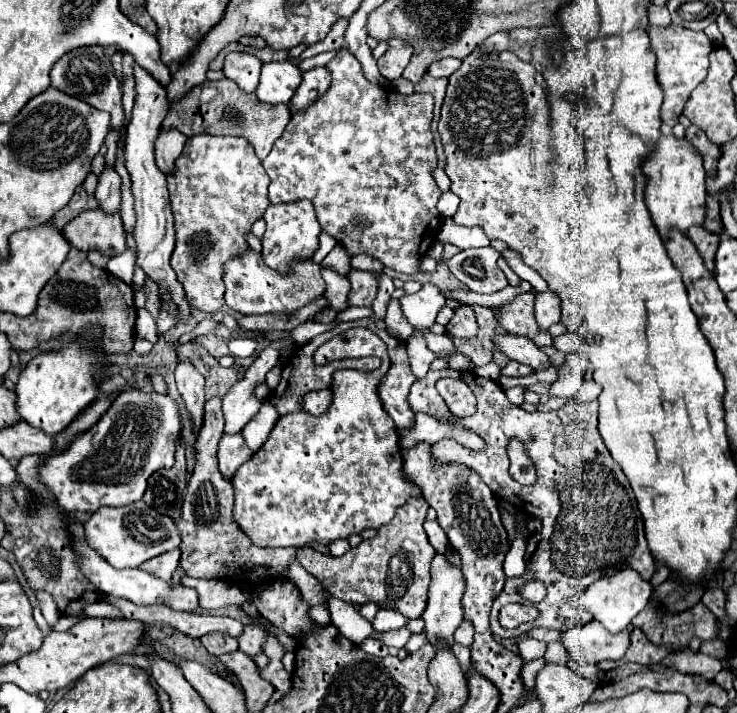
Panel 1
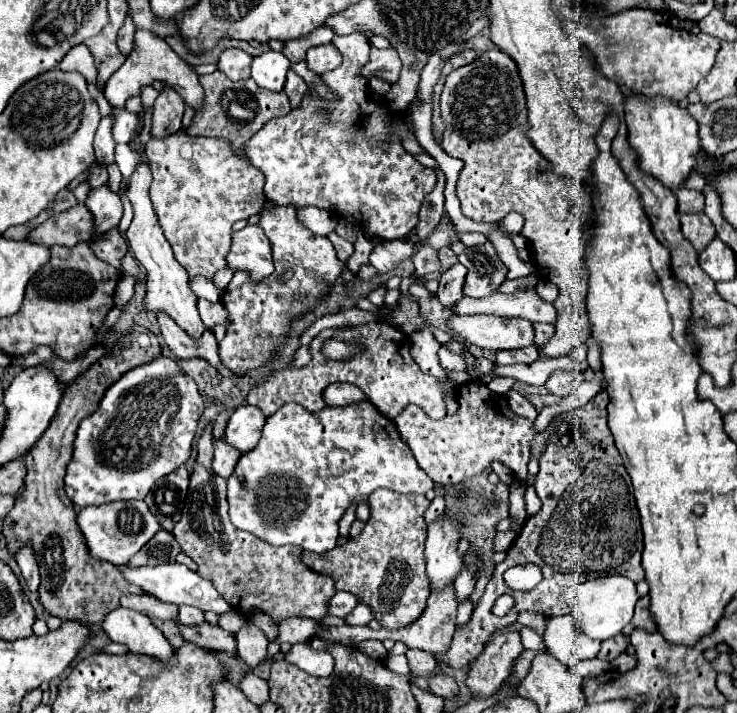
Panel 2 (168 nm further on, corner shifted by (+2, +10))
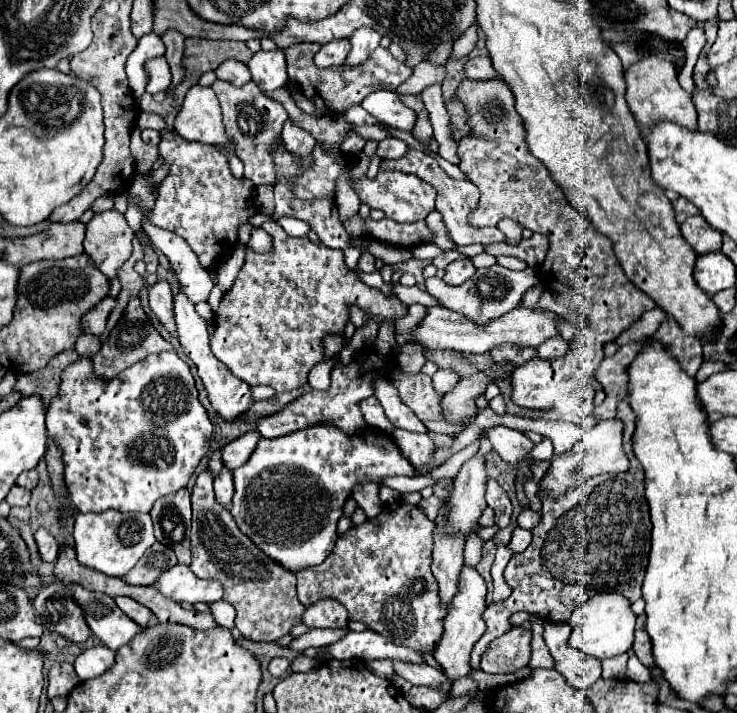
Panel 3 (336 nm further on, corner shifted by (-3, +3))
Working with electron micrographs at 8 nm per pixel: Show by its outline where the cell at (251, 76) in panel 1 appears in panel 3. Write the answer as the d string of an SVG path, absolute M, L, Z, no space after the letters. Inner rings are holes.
M226 61L216 69L218 79L228 81L232 85L244 85L250 81L250 71L246 67L246 63L238 63L238 61Z

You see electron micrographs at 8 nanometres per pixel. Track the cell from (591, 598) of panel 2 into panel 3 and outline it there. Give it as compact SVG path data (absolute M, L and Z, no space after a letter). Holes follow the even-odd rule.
M602 593L590 597L586 603L574 609L572 617L566 621L572 627L568 645L596 659L608 659L622 653L628 653L634 641L634 623L636 615L630 609L630 601L620 593Z

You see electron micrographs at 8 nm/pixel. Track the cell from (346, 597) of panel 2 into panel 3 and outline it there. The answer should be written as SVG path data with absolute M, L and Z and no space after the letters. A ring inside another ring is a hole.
M324 599L322 603L316 603L314 607L308 607L302 615L302 621L308 627L320 627L320 629L344 629L348 623L346 609L334 601Z

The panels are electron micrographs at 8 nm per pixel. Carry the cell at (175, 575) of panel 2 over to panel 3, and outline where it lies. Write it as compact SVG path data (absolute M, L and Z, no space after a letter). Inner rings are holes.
M176 565L176 567L168 569L166 573L162 573L162 577L158 581L158 589L168 599L178 601L178 603L180 601L212 603L212 601L222 599L222 595L224 595L220 581L200 579L186 565Z

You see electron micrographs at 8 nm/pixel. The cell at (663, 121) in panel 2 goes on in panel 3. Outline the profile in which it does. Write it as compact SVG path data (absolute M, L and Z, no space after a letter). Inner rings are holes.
M644 55L624 71L624 79L628 107L642 127L656 123L658 119L670 119L682 123L684 127L696 129L696 107L692 103L692 97L680 87L678 71L672 61L656 55Z

